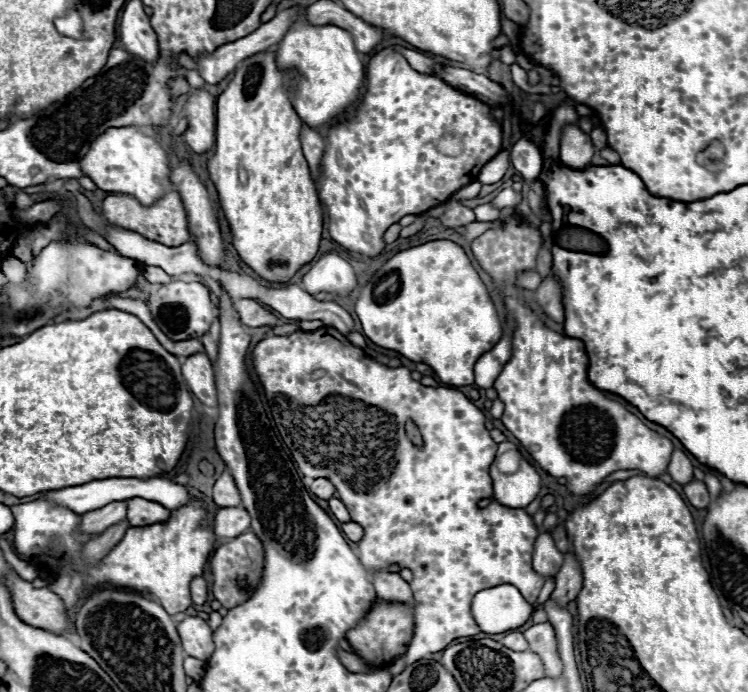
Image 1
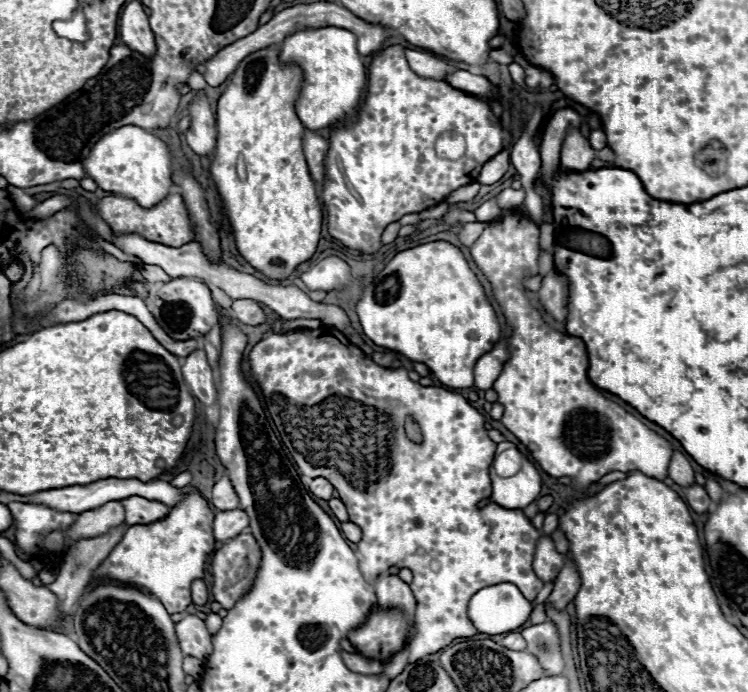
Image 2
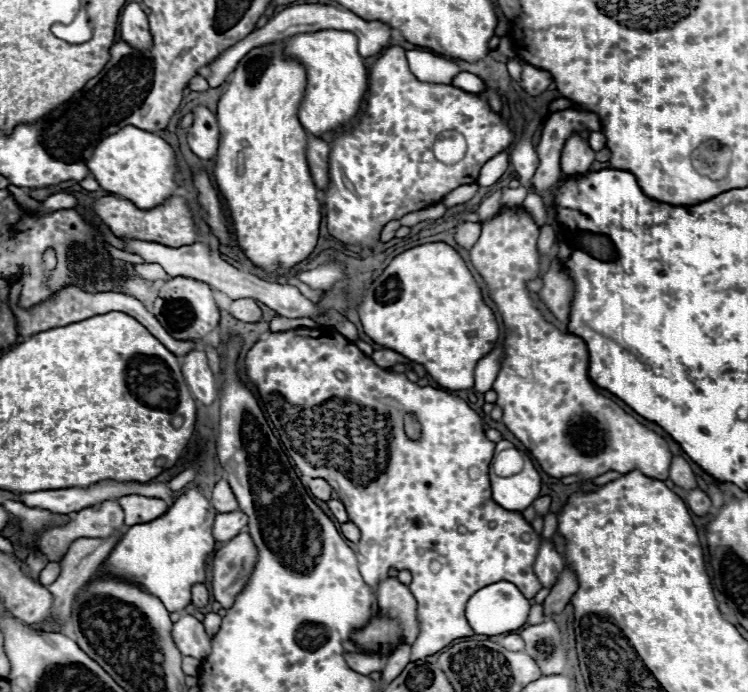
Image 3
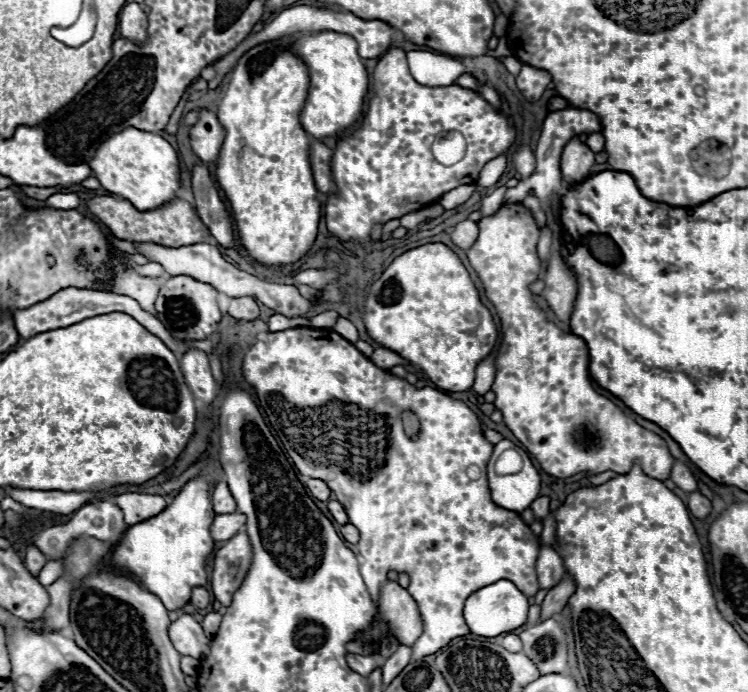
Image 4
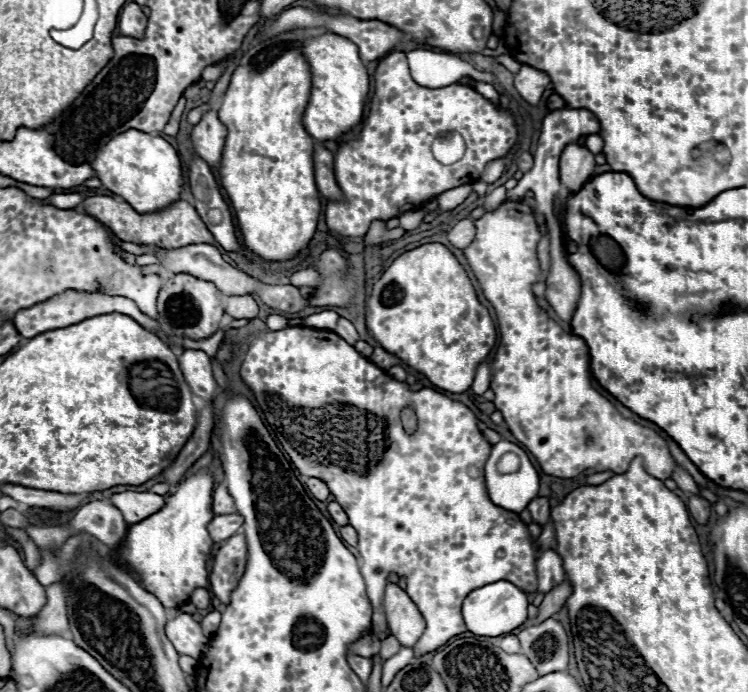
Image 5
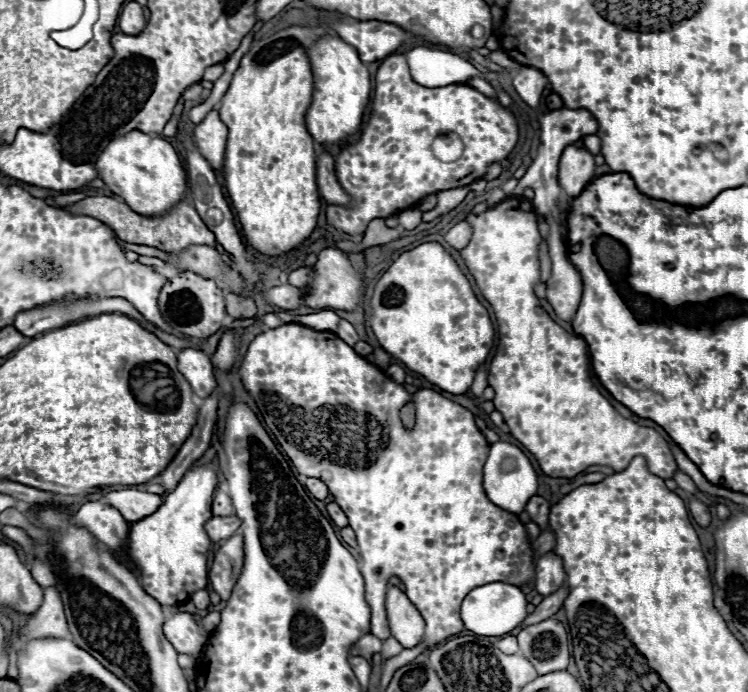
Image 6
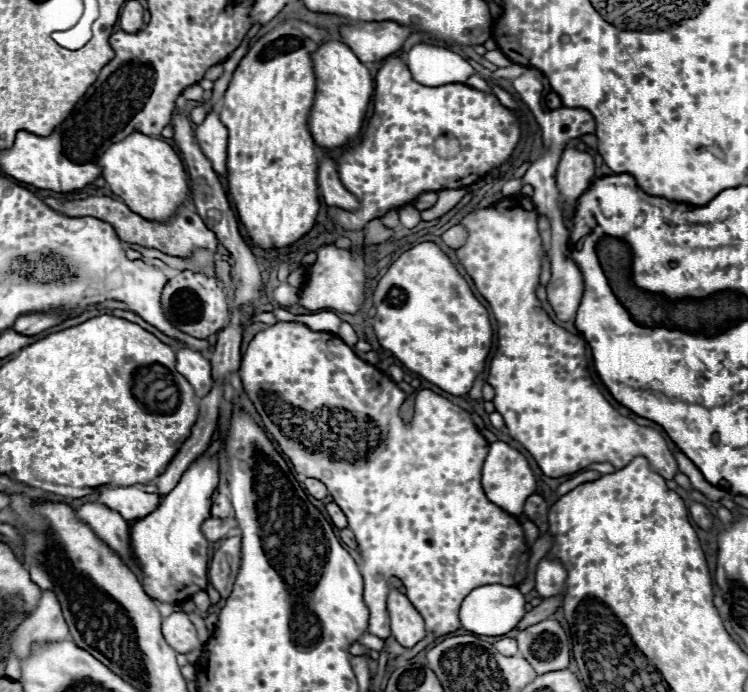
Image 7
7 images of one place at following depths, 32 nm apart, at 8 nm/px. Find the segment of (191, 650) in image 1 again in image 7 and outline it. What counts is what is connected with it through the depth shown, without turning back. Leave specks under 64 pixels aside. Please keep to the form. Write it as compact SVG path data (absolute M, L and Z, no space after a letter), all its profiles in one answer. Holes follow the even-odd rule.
M174 612L162 620L162 634L166 642L180 654L200 648L202 642L196 636L194 624L188 620L186 612Z

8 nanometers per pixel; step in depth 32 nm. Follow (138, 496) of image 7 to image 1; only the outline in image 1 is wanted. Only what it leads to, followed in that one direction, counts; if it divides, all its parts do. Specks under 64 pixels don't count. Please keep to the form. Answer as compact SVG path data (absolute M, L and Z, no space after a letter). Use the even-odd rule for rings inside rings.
M128 498L126 506L128 506L126 518L130 526L148 526L156 522L166 522L170 516L168 508L144 498Z

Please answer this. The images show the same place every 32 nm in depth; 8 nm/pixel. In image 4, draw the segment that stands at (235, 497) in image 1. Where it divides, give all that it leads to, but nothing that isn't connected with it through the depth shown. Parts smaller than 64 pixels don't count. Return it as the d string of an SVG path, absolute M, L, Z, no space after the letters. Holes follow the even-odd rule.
M226 482L216 484L216 488L212 492L212 504L214 504L216 514L232 514L232 512L236 512L236 502L234 502Z

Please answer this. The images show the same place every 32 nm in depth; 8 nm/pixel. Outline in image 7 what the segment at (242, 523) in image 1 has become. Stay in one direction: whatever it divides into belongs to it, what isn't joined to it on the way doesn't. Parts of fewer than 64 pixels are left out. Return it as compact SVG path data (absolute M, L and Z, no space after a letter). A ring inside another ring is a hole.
M208 518L202 524L202 534L206 536L208 542L216 542L220 538L226 538L226 534L236 528L236 520L234 518L226 518L226 520L218 520L218 518Z

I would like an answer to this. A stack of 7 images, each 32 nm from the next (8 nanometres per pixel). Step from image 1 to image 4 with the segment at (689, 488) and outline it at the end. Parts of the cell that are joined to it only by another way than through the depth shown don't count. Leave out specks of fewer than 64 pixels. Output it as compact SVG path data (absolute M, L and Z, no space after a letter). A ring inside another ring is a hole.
M692 492L688 498L688 510L692 512L694 518L704 520L710 514L712 506L710 506L710 500L706 496L702 496L700 492Z

